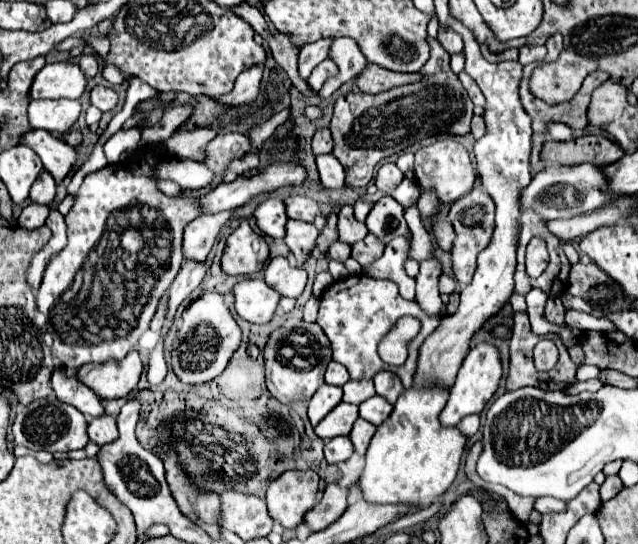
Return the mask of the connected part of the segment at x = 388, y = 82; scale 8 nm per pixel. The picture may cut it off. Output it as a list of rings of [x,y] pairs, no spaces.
[[[369,63],[369,67],[355,79],[355,83],[363,93],[381,93],[399,85],[417,83],[421,79],[423,79],[423,73],[397,73]]]

